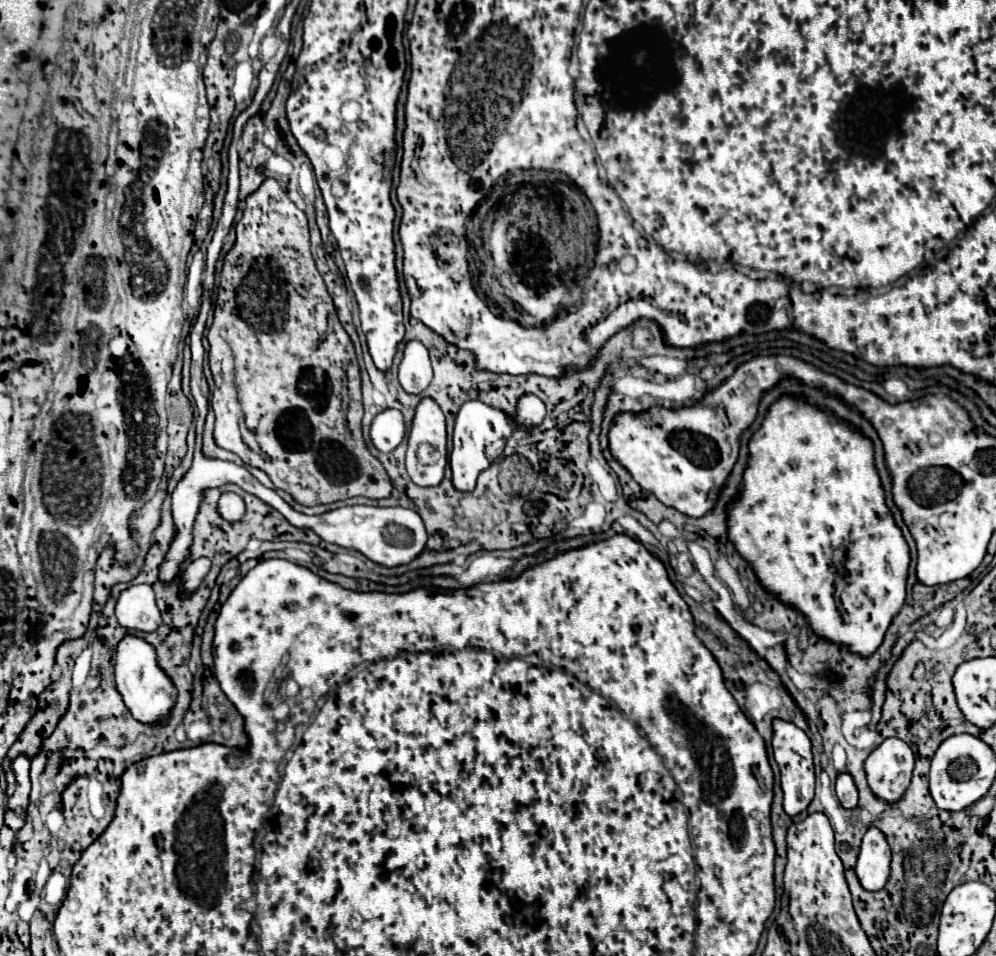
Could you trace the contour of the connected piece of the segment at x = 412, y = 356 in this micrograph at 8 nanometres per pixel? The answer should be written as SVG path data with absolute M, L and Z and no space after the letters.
M409 341L398 368L399 384L405 392L421 394L433 378L428 350L419 341Z

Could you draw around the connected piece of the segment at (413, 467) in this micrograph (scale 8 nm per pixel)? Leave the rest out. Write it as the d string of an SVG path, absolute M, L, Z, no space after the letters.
M421 398L415 408L411 432L407 438L407 456L405 456L407 472L417 486L437 486L444 478L447 466L447 432L445 432L445 416L443 412L435 412L433 400Z

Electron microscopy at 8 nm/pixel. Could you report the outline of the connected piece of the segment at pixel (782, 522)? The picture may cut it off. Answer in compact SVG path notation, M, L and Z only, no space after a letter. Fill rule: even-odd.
M781 396L779 400L775 400L767 408L767 414L765 414L765 418L761 422L761 428L747 442L747 450L749 450L747 468L743 472L743 484L741 484L739 496L733 502L727 504L727 522L725 524L727 524L727 538L729 538L729 542L733 542L737 554L743 560L749 562L749 566L753 568L753 574L757 576L757 580L765 588L765 592L771 594L773 598L777 598L779 602L793 606L807 620L807 624L811 626L811 630L819 638L825 638L829 642L835 642L835 644L851 650L851 652L855 652L855 654L859 654L863 658L871 656L881 646L883 636L885 636L891 620L899 614L899 610L905 604L905 596L907 596L907 592L905 592L905 588L907 588L907 570L909 570L909 562L911 562L909 544L905 542L901 528L895 524L895 518L893 518L893 514L889 512L889 508L885 504L885 490L881 486L881 478L879 478L879 472L875 468L873 442L871 442L871 438L863 436L853 424L839 420L835 414L831 414L827 410L821 410L817 406L807 404L799 396ZM839 546L843 546L847 550L845 558L855 558L855 566L845 564L849 586L841 592L839 606L837 606L835 604L835 598L833 598L835 574L833 574L833 570L829 566L829 556L831 556L831 550L833 548L839 548Z

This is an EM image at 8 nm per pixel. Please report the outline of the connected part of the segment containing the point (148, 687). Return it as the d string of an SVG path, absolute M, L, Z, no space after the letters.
M127 634L119 642L117 658L115 658L115 678L117 678L117 690L123 696L125 706L139 722L151 724L165 720L169 716L169 710L175 706L177 690L171 684L171 680L165 676L165 672L157 666L155 648L149 646L143 638Z

